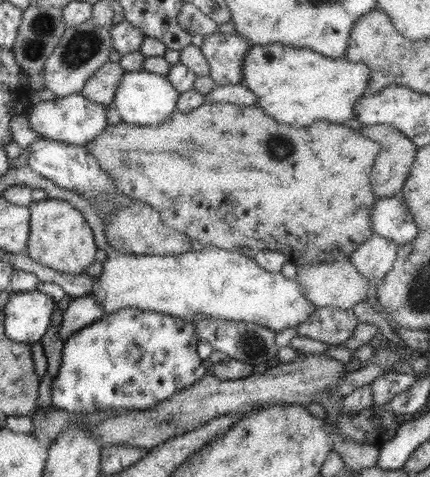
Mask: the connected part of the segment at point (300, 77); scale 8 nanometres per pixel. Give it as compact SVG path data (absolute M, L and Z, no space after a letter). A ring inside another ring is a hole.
M271 43L246 51L242 63L242 81L257 96L256 106L269 118L293 127L307 127L315 121L346 124L355 117L353 105L365 95L370 69L344 57L331 59L315 50Z

